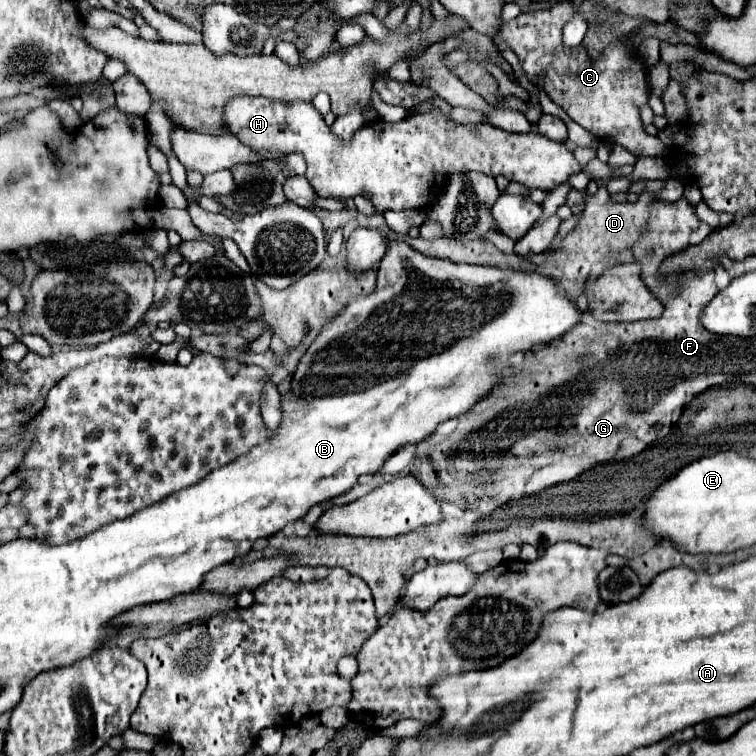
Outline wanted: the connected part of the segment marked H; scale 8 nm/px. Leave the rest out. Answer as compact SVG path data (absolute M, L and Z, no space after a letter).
M237 95L227 101L223 119L227 129L261 159L285 159L291 153L301 153L307 161L307 181L319 197L347 199L363 195L373 201L377 211L393 209L421 209L435 203L439 193L439 177L465 171L481 171L485 175L505 175L509 181L517 181L527 189L551 191L553 187L569 181L571 175L581 171L579 161L573 155L573 145L551 141L535 131L531 133L507 133L489 123L467 123L455 125L441 111L431 111L425 115L409 115L397 123L387 123L377 119L367 127L361 127L351 141L341 141L323 121L323 115L313 107L313 103L283 103L277 99Z

